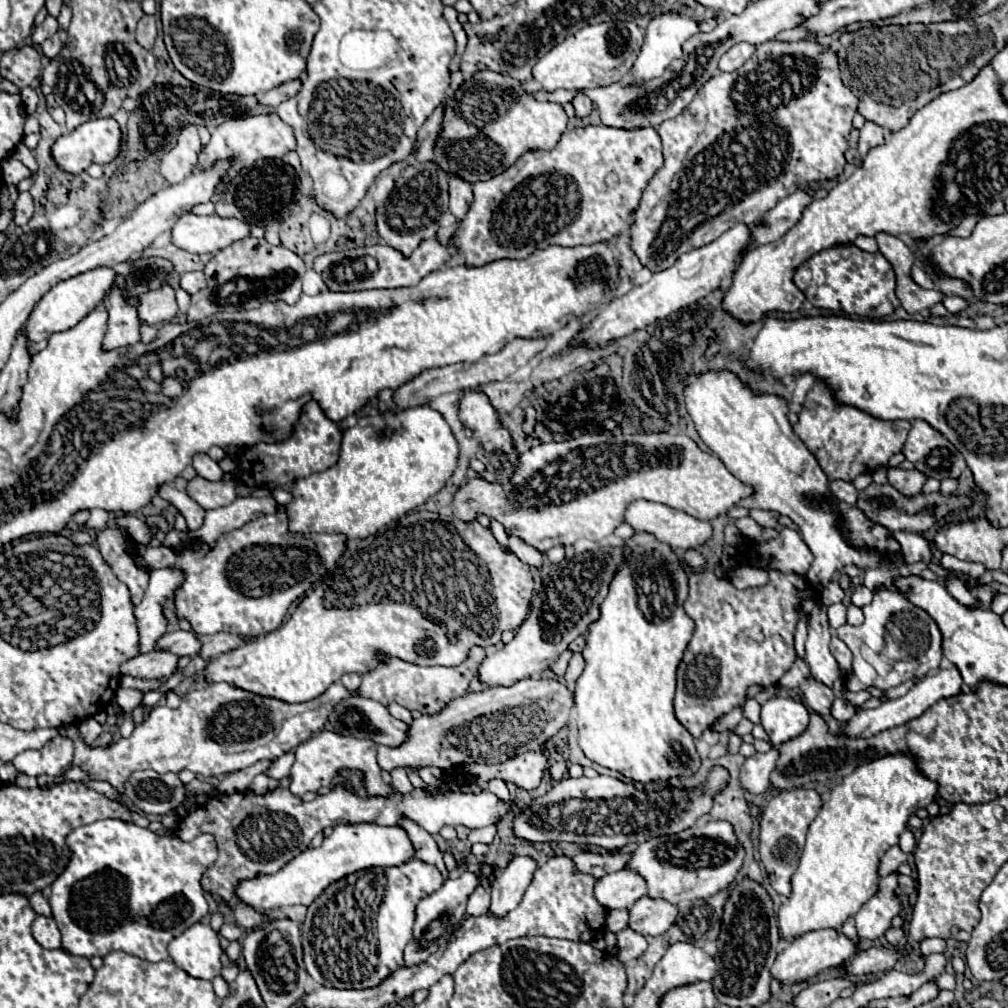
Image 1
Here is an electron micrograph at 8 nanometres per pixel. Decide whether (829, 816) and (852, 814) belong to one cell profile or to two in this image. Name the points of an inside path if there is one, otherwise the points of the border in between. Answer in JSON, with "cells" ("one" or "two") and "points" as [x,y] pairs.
{"cells":"one","points":[[840,823]]}

